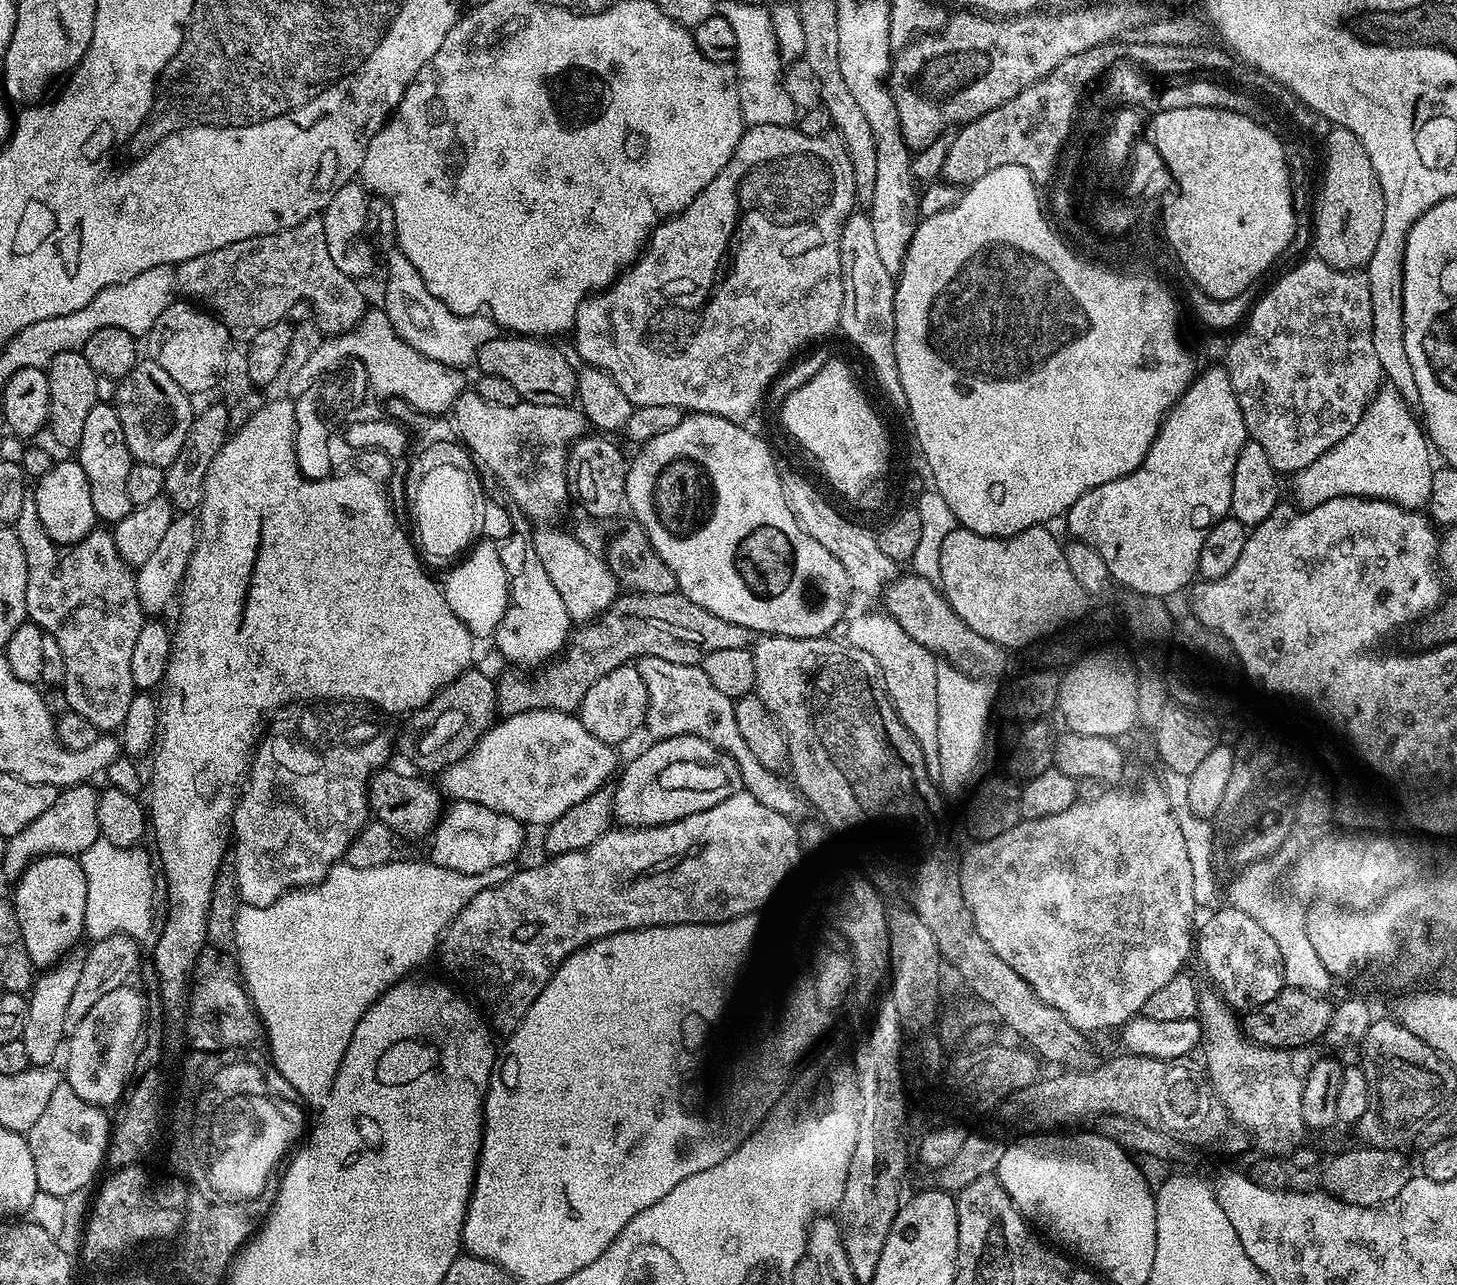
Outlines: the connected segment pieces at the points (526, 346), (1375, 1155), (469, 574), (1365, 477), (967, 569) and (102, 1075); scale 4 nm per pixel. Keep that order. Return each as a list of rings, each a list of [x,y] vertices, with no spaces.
[[[497,334],[482,350],[478,350],[475,367],[483,374],[498,374],[518,390],[521,401],[542,406],[571,405],[577,399],[577,369],[555,348],[555,343],[544,338]]]
[[[1359,1146],[1353,1152],[1344,1152],[1332,1160],[1332,1165],[1322,1176],[1327,1191],[1348,1204],[1357,1204],[1363,1208],[1375,1208],[1395,1201],[1403,1193],[1410,1179],[1410,1171],[1404,1165],[1399,1151],[1391,1148],[1373,1148]]]
[[[479,541],[458,562],[460,563],[443,581],[444,597],[454,614],[468,629],[473,637],[491,637],[505,615],[508,606],[508,578],[501,560],[499,547],[490,542]]]
[[[1381,387],[1373,395],[1358,426],[1354,426],[1354,430],[1350,430],[1350,434],[1346,434],[1342,442],[1326,450],[1326,454],[1322,454],[1300,472],[1295,473],[1293,480],[1296,481],[1292,484],[1293,490],[1296,491],[1295,503],[1304,508],[1313,508],[1335,496],[1370,496],[1381,500],[1394,500],[1397,504],[1404,505],[1405,508],[1417,510],[1427,505],[1434,471],[1434,463],[1432,464],[1434,452],[1421,421],[1419,424],[1412,417],[1412,412],[1413,409],[1402,399],[1395,388]]]
[[[958,526],[946,534],[946,542],[942,542],[938,584],[954,614],[958,614],[970,630],[982,634],[982,638],[990,638],[995,644],[1015,650],[1019,644],[1043,641],[1085,615],[1086,593],[1078,584],[1074,570],[1070,570],[1070,562],[1066,562],[1064,544],[1056,541],[1048,530],[1047,527],[1037,526],[1013,536],[983,536]]]
[[[125,986],[119,988],[118,990],[110,990],[110,994],[104,994],[102,998],[94,1004],[93,1009],[90,1010],[90,1014],[86,1014],[86,1018],[78,1024],[76,1028],[71,1029],[70,1035],[66,1040],[66,1052],[68,1048],[68,1072],[66,1068],[66,1084],[67,1087],[74,1090],[74,1094],[78,1094],[78,1098],[82,1098],[82,1102],[87,1104],[95,1104],[97,1106],[109,1106],[108,1104],[116,1104],[125,1095],[126,1089],[129,1087],[128,1080],[132,1076],[132,1062],[136,1059],[136,1054],[138,1051],[138,1045],[142,1040],[142,1033],[145,1031],[144,1028],[144,1000],[139,996],[138,993],[132,989],[132,986]]]

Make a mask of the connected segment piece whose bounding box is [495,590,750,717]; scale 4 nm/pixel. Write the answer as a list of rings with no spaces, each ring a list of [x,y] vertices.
[[[642,591],[645,592],[636,592],[633,596],[617,595],[615,602],[603,614],[594,620],[581,623],[569,636],[558,659],[544,664],[535,673],[537,676],[533,680],[524,680],[525,673],[520,670],[505,671],[502,677],[495,681],[499,715],[513,716],[529,712],[532,708],[553,708],[555,712],[575,713],[580,707],[582,698],[586,698],[586,690],[590,690],[590,686],[594,686],[598,678],[606,678],[610,670],[642,656],[666,658],[666,662],[699,665],[706,658],[706,654],[714,654],[714,650],[738,650],[749,647],[750,633],[746,626],[738,626],[734,622],[726,622],[726,618],[718,618],[718,614],[710,614],[710,610],[690,602],[690,598],[680,595],[679,591],[670,593]]]

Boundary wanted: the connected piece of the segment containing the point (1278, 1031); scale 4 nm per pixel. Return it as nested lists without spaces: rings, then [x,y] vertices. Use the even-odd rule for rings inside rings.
[[[1286,986],[1278,994],[1278,998],[1270,998],[1261,1008],[1251,1009],[1248,1017],[1243,1017],[1242,1027],[1249,1040],[1256,1044],[1265,1044],[1268,1048],[1303,1048],[1312,1046],[1316,1039],[1327,1033],[1328,1027],[1332,1025],[1332,1013],[1334,1011],[1333,1001],[1328,1001],[1327,995],[1319,992],[1307,992],[1306,989],[1298,989]]]

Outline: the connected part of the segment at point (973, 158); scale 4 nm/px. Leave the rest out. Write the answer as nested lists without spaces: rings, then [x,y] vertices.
[[[1109,42],[1099,44],[1090,50],[1082,50],[1082,54],[1074,54],[1074,58],[1066,58],[1050,74],[1046,74],[1041,80],[1035,80],[1022,94],[1010,98],[998,110],[990,110],[982,114],[982,118],[972,120],[969,124],[963,125],[955,133],[952,144],[947,145],[948,153],[944,159],[943,179],[947,183],[957,186],[967,186],[978,182],[978,178],[983,178],[985,174],[990,174],[990,170],[998,170],[998,166],[1026,166],[1030,170],[1033,180],[1037,182],[1048,182],[1057,171],[1058,161],[1064,145],[1068,141],[1068,136],[1074,131],[1077,123],[1078,109],[1085,99],[1086,90],[1084,87],[1095,85],[1101,79],[1112,63],[1125,58],[1126,51],[1120,42]]]

